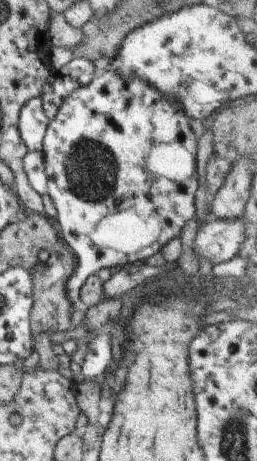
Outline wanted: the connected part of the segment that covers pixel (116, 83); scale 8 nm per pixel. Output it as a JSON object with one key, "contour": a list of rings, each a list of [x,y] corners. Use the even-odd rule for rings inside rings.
{"contour":[[[109,67],[102,77],[94,78],[88,85],[74,90],[60,106],[54,119],[49,121],[43,139],[43,158],[45,170],[48,174],[47,193],[54,203],[57,215],[55,219],[60,223],[62,237],[78,257],[78,265],[67,281],[67,298],[74,308],[82,307],[81,287],[89,275],[98,273],[101,269],[131,265],[143,262],[157,251],[161,251],[165,244],[174,237],[179,237],[184,225],[194,219],[195,197],[199,186],[197,172],[197,141],[194,132],[188,124],[189,119],[183,112],[182,106],[173,98],[168,98],[161,91],[151,86],[141,78],[122,78],[114,69]]]}

